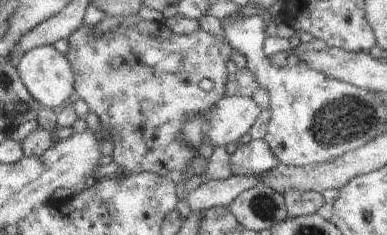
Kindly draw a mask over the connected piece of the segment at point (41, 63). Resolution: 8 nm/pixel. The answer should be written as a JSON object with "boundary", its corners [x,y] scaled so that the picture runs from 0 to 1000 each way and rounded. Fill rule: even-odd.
{"boundary":[[[137,191],[98,200],[75,226],[57,226],[41,285],[85,413],[111,455],[155,464],[178,434],[178,413],[196,396],[196,306],[186,268],[173,251],[171,230],[147,217]]]}

